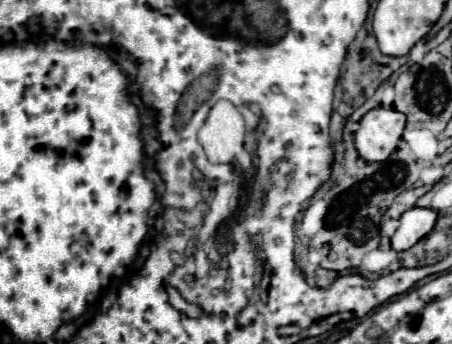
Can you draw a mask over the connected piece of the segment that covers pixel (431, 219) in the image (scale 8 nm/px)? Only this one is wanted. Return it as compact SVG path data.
M414 207L400 217L400 227L392 235L390 243L394 251L406 251L416 245L422 237L426 237L436 223L436 213L432 209Z

